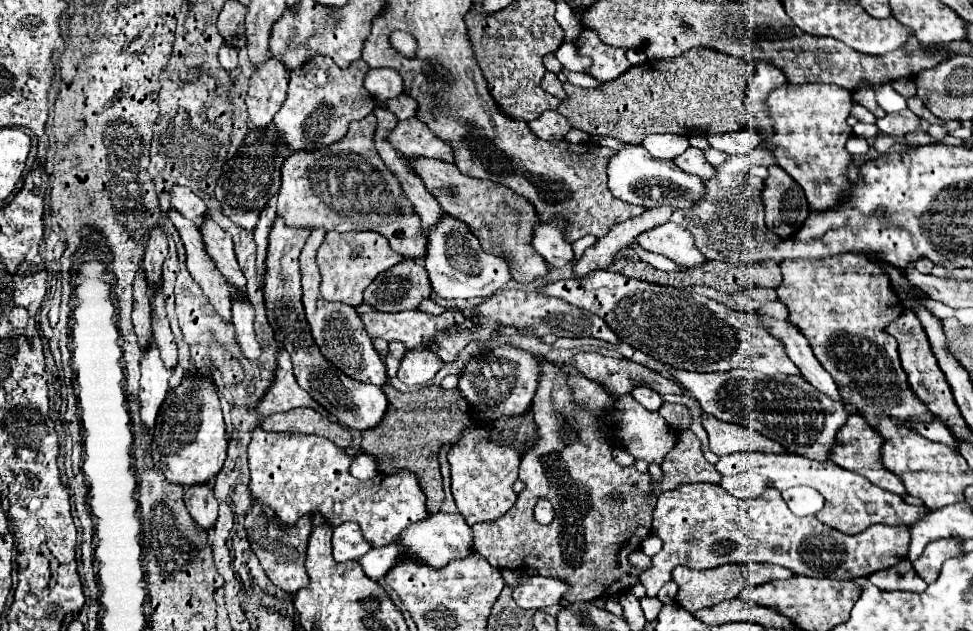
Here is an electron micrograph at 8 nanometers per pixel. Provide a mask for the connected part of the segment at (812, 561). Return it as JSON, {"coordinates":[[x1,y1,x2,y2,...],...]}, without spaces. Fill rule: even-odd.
{"coordinates":[[684,483,672,491,666,491,654,509,652,533,662,539,664,547,660,553,652,557,652,567,640,575,640,583,646,587,648,597,656,597,662,585,672,581,672,569,678,565,686,565,690,569,714,569,724,563,772,563,790,569,794,575,806,577,830,577,830,579,856,579,868,577,880,567,892,567,896,561,902,561,908,551,910,531,908,527,868,527,864,533,846,535,820,523,816,517,796,517,782,495,768,487,768,491,754,499,744,501,732,497,720,485,708,483]]}

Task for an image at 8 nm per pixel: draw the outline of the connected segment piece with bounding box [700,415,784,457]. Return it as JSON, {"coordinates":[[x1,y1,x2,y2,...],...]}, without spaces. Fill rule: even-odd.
{"coordinates":[[702,415,700,421,710,437,710,451,716,453,718,457,730,455,736,451,762,451,762,453,784,451,780,443,774,443,772,439,766,439,764,435,758,435,756,431,744,425,724,423,710,415]]}

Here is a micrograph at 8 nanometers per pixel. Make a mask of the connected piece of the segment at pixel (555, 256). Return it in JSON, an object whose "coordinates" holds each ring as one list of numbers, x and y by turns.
{"coordinates":[[562,217,552,219,550,223,538,223,532,239,532,247,546,257,550,267,564,267,574,261,572,245,564,241,566,221]]}

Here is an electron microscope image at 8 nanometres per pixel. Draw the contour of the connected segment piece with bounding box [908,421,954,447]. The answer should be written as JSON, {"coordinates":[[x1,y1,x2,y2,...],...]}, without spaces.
{"coordinates":[[934,421,930,425,926,425,926,423,908,423,908,425,914,427,918,433,922,433,924,437,932,439,932,441,940,441,940,443,944,443,948,447,954,447,954,437,950,435,948,427,942,421]]}

